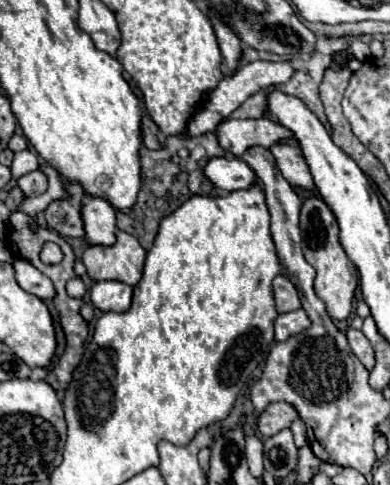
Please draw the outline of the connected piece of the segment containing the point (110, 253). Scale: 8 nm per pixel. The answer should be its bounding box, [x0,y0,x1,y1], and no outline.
[83,231,145,285]

